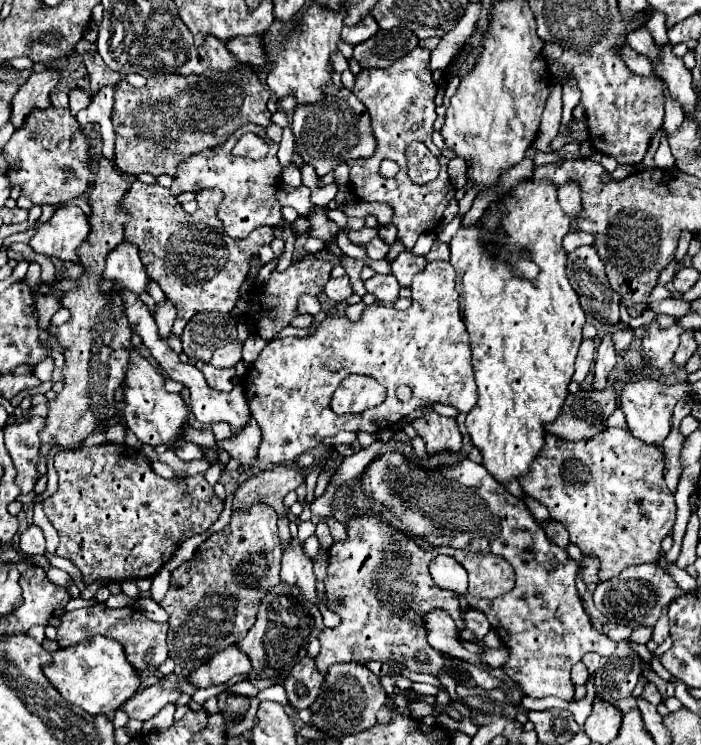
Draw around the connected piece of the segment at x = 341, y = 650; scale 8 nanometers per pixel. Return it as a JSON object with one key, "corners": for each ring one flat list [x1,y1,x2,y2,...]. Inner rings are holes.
{"corners":[[364,514,350,520,346,528,348,538,334,542,328,550,328,578,324,582,330,600,328,608,342,618,342,624,320,632,318,640,322,648,316,656,318,670,326,674,334,662,366,664,368,660,386,662,388,658,404,662,408,670,414,672,438,674,440,670,456,668,426,642,426,612,434,608,442,608,450,614,460,610,458,604,452,606,448,598,432,598,432,578,428,572,432,550,422,550,416,542,406,540,400,530,388,526,378,514],[400,616,412,620,416,626,402,626],[418,652,424,652,428,662,418,662]]}

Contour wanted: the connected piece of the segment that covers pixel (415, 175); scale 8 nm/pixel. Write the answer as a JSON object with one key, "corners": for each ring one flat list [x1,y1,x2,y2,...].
{"corners":[[414,141,406,148,408,176,416,184,430,182,440,172,438,158,426,146,422,146,425,146,422,142]]}

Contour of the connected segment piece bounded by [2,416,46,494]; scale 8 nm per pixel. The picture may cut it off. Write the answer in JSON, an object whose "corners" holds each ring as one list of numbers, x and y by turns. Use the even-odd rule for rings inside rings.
{"corners":[[32,416,28,422,8,424,2,428,8,454,18,470,14,482,20,488,20,494,34,490,36,476,38,476,36,464,40,452,40,430,44,428,44,424,46,424,44,418]]}

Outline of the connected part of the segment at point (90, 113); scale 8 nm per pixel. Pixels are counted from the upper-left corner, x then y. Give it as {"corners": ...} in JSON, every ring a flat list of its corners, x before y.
{"corners":[[104,86,100,88,94,96,88,108,76,115,76,120,80,128,85,129,89,123,98,123,100,125,100,134,102,134,102,155,114,163,114,168,127,182,133,183,137,180,135,175,127,174,121,171,115,164,115,138,114,126,112,126,112,98,114,98,114,86]]}

